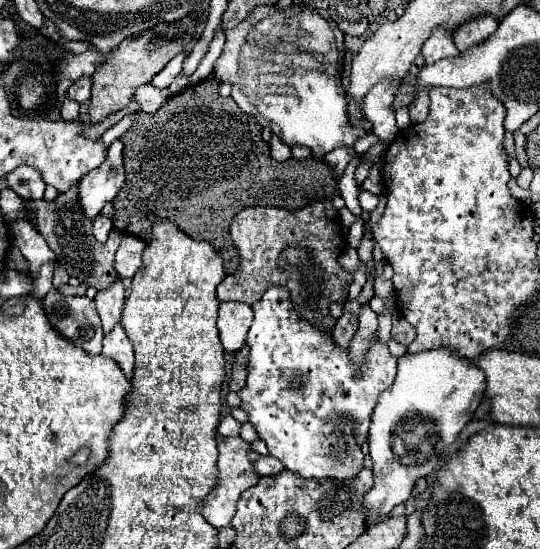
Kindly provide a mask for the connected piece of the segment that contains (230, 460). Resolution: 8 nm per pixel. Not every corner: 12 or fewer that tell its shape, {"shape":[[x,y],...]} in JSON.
{"shape":[[217,434],[219,482],[203,498],[203,518],[225,528],[241,492],[259,482],[249,442]]}

